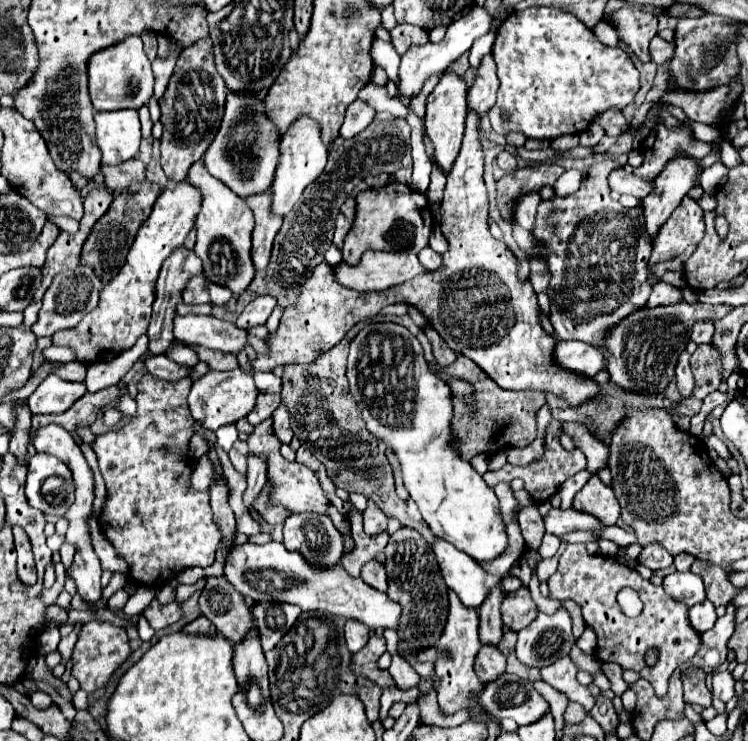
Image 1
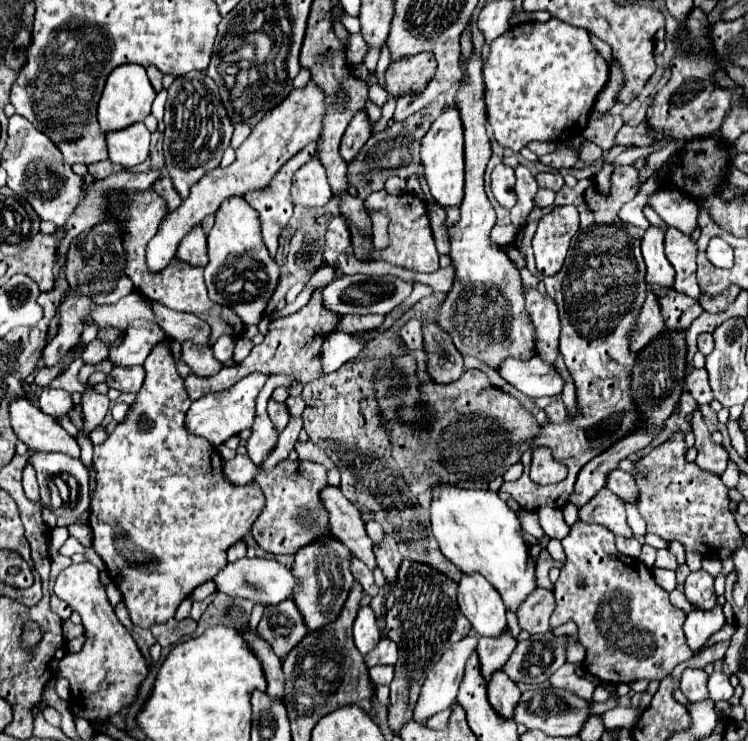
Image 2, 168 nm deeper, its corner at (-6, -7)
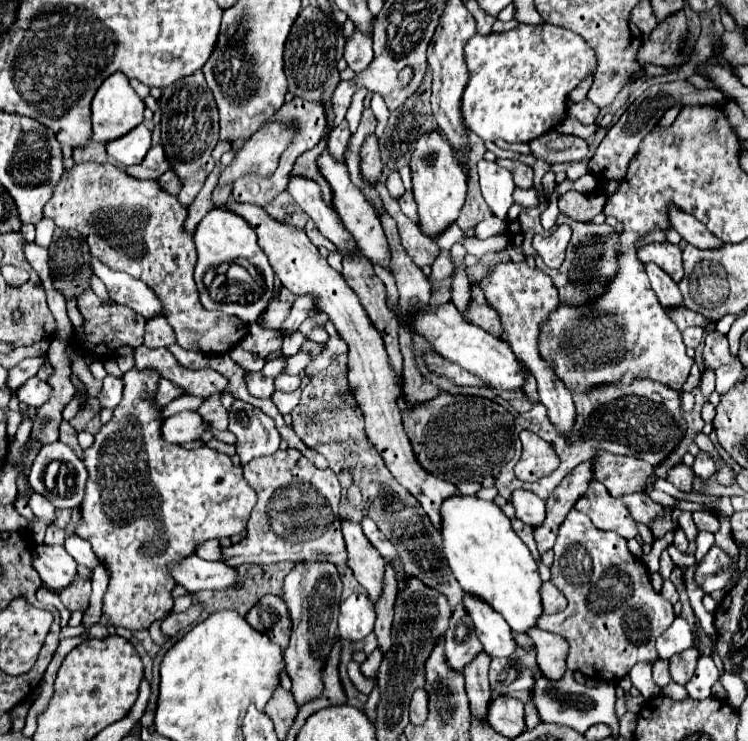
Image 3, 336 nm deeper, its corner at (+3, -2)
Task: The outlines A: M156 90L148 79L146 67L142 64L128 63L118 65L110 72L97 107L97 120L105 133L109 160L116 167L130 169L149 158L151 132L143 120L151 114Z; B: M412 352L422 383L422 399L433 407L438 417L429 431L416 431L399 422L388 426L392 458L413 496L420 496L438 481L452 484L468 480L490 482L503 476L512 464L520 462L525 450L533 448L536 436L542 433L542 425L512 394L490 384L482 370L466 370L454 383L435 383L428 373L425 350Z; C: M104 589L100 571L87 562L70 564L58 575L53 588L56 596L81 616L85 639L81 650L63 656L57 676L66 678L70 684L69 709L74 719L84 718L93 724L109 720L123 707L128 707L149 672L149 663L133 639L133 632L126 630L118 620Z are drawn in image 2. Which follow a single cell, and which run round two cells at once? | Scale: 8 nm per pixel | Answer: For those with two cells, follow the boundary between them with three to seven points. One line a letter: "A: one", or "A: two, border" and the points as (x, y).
A: two, border (142, 122), (137, 121), (120, 130), (111, 130), (105, 133)
B: one
C: one

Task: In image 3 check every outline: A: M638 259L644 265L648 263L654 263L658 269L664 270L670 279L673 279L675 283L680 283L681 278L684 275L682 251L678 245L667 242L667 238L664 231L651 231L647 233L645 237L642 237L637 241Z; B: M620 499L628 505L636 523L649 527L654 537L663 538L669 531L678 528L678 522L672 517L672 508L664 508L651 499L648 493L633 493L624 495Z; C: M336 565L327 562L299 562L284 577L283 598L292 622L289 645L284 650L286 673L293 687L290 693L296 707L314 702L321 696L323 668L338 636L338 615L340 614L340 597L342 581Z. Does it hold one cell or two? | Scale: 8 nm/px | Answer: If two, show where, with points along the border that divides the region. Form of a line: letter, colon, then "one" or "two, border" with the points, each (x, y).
A: two, border (666, 242), (647, 242), (638, 249)
B: two, border (666, 508), (663, 514), (654, 519), (649, 526)
C: one

